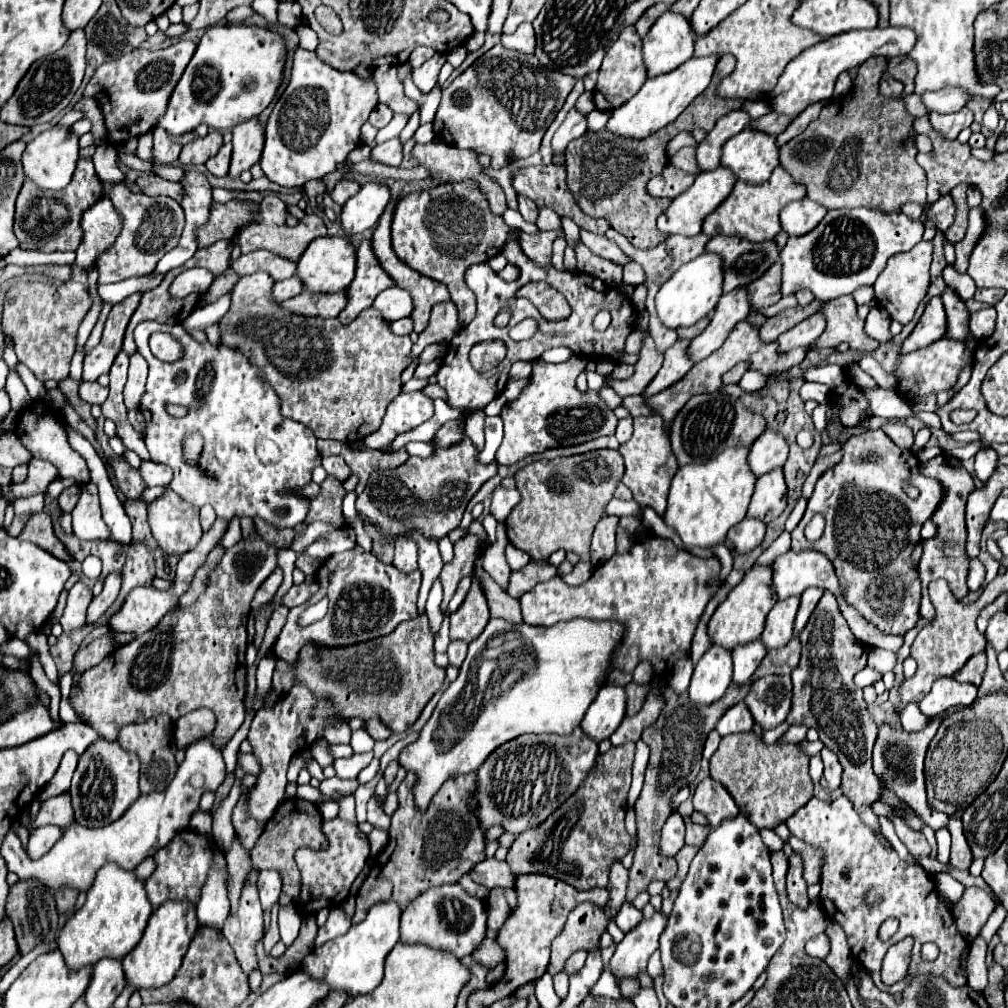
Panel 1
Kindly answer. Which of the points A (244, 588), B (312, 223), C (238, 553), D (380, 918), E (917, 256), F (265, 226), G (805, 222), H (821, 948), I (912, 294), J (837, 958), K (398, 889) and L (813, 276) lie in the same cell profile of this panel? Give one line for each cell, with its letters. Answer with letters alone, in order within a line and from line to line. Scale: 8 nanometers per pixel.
A C
B F
D
E I
G
H
J
K
L

